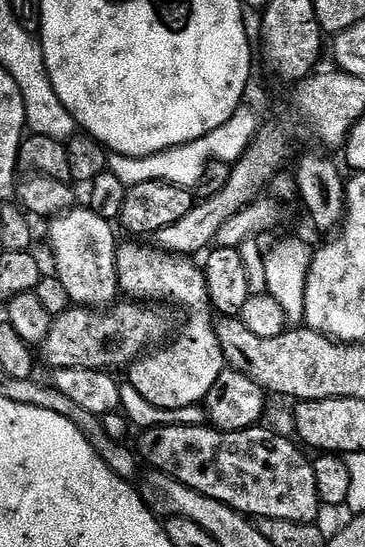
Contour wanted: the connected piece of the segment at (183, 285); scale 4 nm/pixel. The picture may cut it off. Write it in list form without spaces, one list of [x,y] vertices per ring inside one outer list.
[[[150,243],[130,244],[134,245],[123,244],[118,250],[119,290],[138,299],[171,297],[176,304],[190,308],[190,318],[178,341],[171,340],[155,352],[159,352],[155,357],[143,356],[129,366],[128,384],[136,387],[136,391],[140,391],[148,403],[161,409],[192,409],[201,406],[208,391],[212,391],[212,383],[216,383],[216,379],[220,379],[220,375],[228,368],[226,356],[220,347],[216,321],[212,316],[206,274],[190,262],[193,260],[189,256],[168,253]]]

